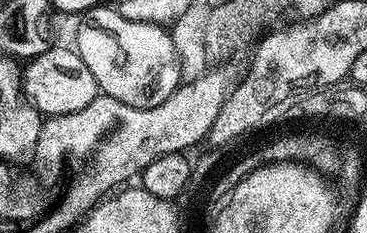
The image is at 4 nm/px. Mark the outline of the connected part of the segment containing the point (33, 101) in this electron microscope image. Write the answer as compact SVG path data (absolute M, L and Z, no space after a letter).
M60 44L54 45L47 52L43 52L38 58L28 59L23 66L23 94L29 105L37 109L38 114L78 114L80 115L90 104L99 97L95 76L87 69L87 64L77 55L76 49L64 50Z

